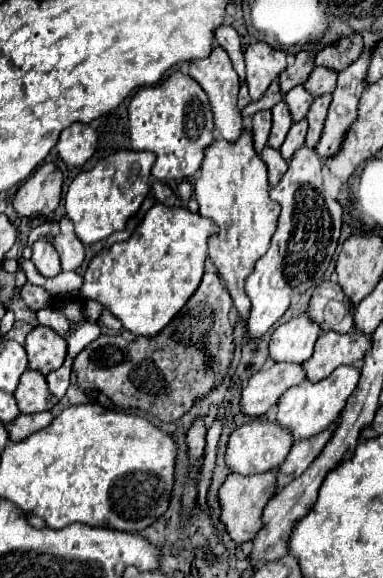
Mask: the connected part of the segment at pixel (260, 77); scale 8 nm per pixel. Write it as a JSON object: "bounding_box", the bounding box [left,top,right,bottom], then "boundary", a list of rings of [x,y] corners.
{"bounding_box":[244,42,288,100],"boundary":[[[256,42],[244,52],[246,58],[246,84],[252,100],[260,100],[266,88],[278,74],[288,66],[286,54],[278,48],[272,48],[266,42]]]}

